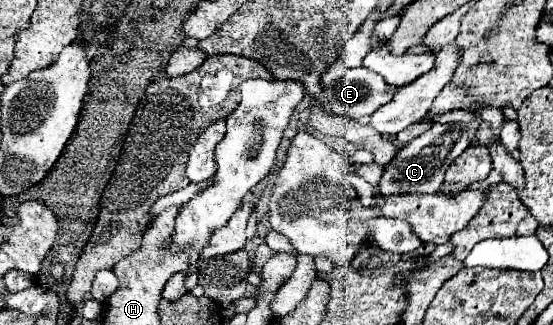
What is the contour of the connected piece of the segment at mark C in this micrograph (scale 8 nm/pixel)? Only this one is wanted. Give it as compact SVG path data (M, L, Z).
M435 123L429 131L425 131L417 139L409 141L407 145L403 145L397 151L397 155L393 157L393 161L389 161L389 165L385 165L385 173L377 185L377 193L381 193L381 197L405 195L405 193L421 193L421 195L437 193L437 189L441 187L441 183L445 179L447 167L467 147L469 147L469 139L467 139L465 123L447 123L447 125Z

